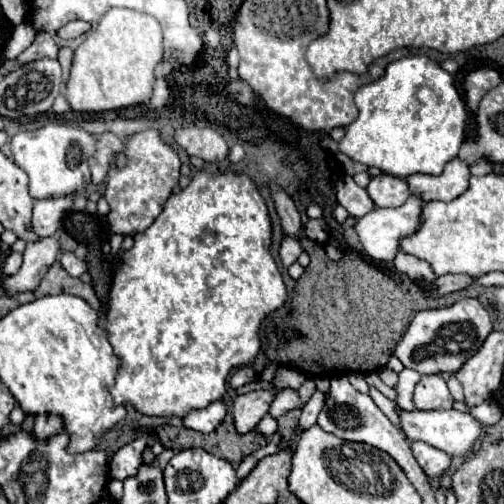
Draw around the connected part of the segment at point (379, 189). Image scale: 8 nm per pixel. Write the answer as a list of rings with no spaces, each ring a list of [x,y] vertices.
[[[389,174],[373,176],[367,186],[367,192],[373,198],[375,206],[379,208],[395,208],[409,198],[407,182],[403,178],[389,176]]]

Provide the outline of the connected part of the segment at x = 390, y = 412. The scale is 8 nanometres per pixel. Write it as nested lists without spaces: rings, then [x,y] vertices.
[[[371,388],[371,390],[369,390],[369,396],[375,400],[375,404],[379,406],[379,410],[401,430],[401,426],[399,426],[399,410],[395,408],[395,402],[389,400],[387,396],[383,396],[377,388]]]

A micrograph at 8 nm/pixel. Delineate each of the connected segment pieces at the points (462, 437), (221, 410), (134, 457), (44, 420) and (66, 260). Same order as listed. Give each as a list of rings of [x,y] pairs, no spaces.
[[[401,410],[401,426],[403,432],[409,440],[423,440],[443,452],[447,452],[449,456],[457,456],[463,458],[465,454],[473,452],[483,430],[481,424],[475,416],[471,416],[469,412],[459,412],[459,410],[431,410],[431,412],[403,412]]]
[[[217,400],[207,408],[191,410],[183,418],[183,424],[197,432],[213,432],[223,422],[223,418],[225,418],[225,404],[221,400]]]
[[[143,436],[133,440],[131,444],[123,446],[109,462],[109,478],[117,478],[117,480],[125,480],[129,476],[135,476],[139,466],[141,466],[141,452],[145,446],[153,444],[155,436]]]
[[[37,416],[35,418],[35,436],[37,440],[45,442],[63,430],[63,422],[59,416]]]
[[[63,252],[61,254],[61,258],[59,258],[59,262],[63,264],[63,268],[71,274],[71,276],[81,276],[81,274],[85,274],[87,272],[87,268],[89,268],[89,264],[85,262],[85,260],[79,260],[73,252]]]

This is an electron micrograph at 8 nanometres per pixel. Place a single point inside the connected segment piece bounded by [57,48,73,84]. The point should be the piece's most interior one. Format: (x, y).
(65, 58)

